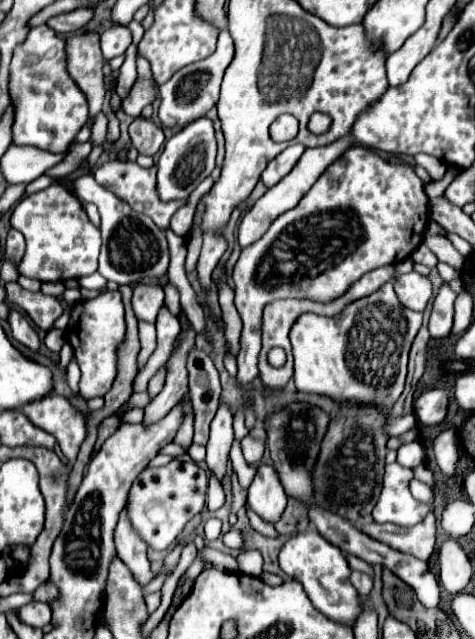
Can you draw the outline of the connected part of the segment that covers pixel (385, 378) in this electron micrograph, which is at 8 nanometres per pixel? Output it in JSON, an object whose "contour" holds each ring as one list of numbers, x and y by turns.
{"contour":[[393,282,367,298,351,302,333,318,303,314,291,328,297,392,335,400,339,406,375,406,389,410,401,396,407,376,407,354,421,328,421,312,405,308,393,292]]}

